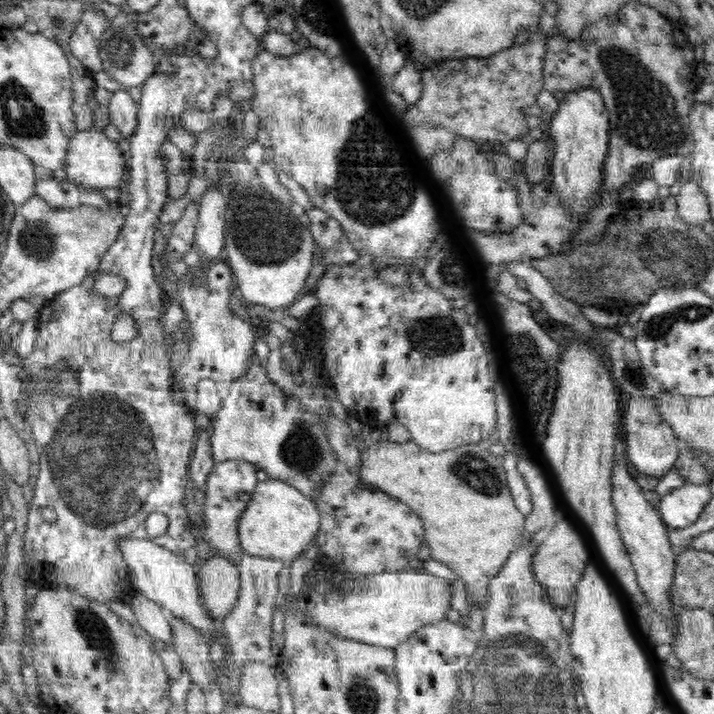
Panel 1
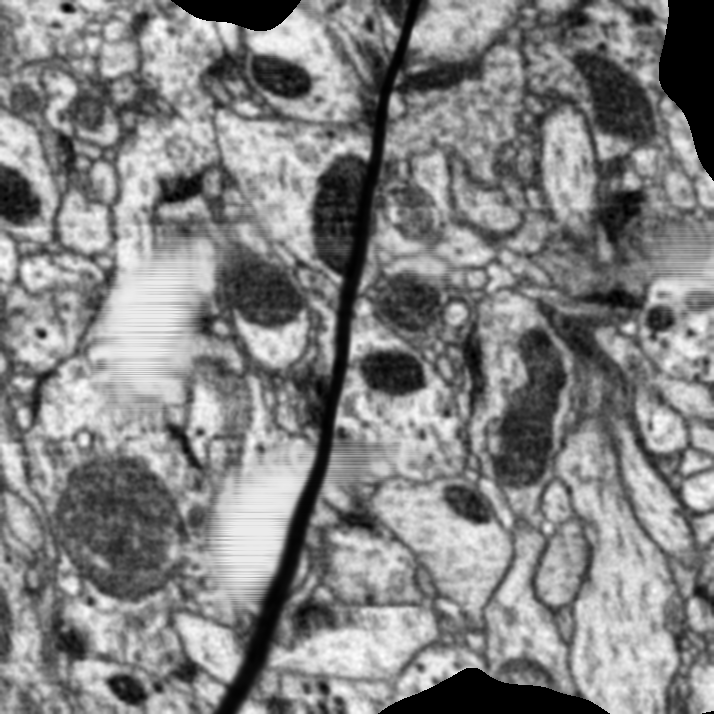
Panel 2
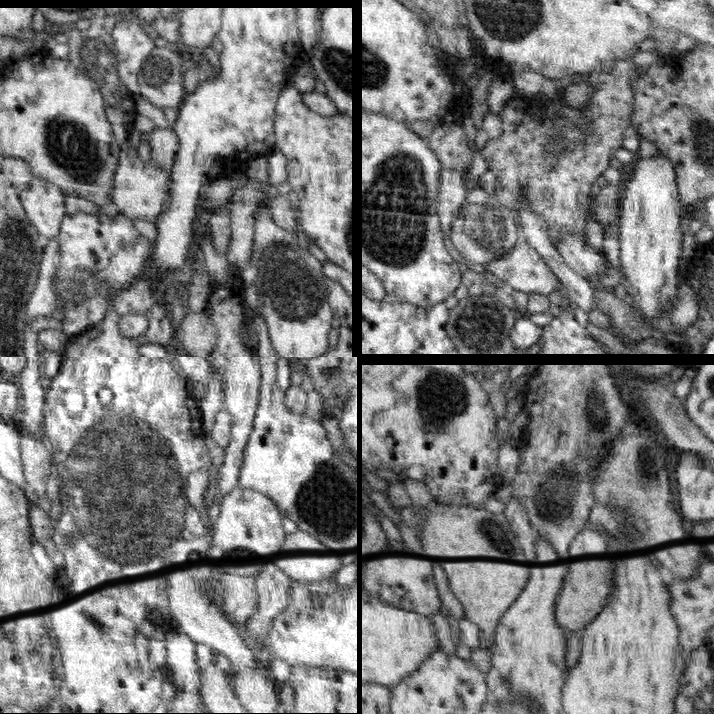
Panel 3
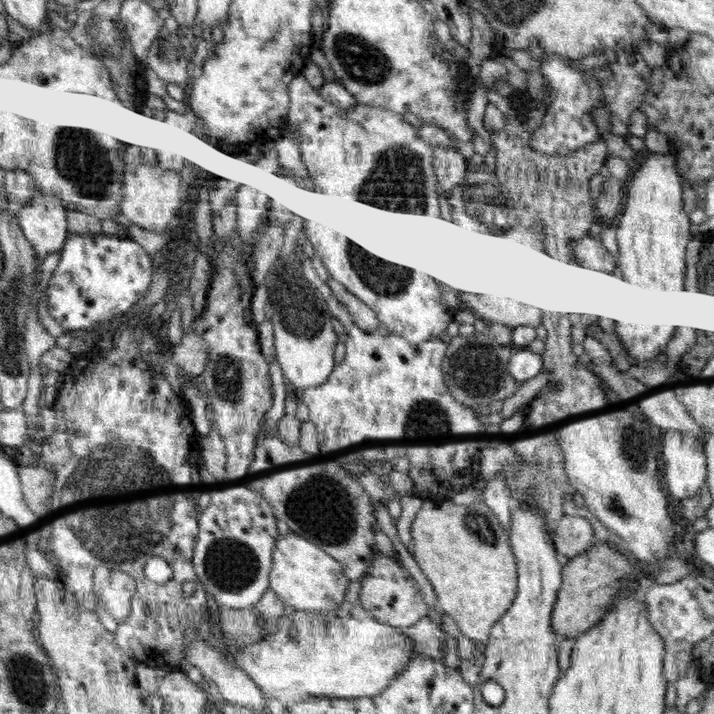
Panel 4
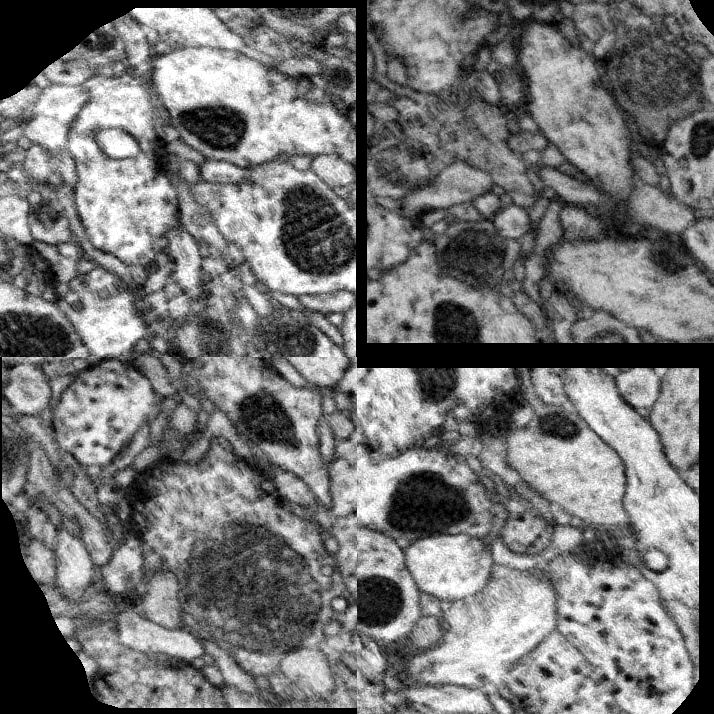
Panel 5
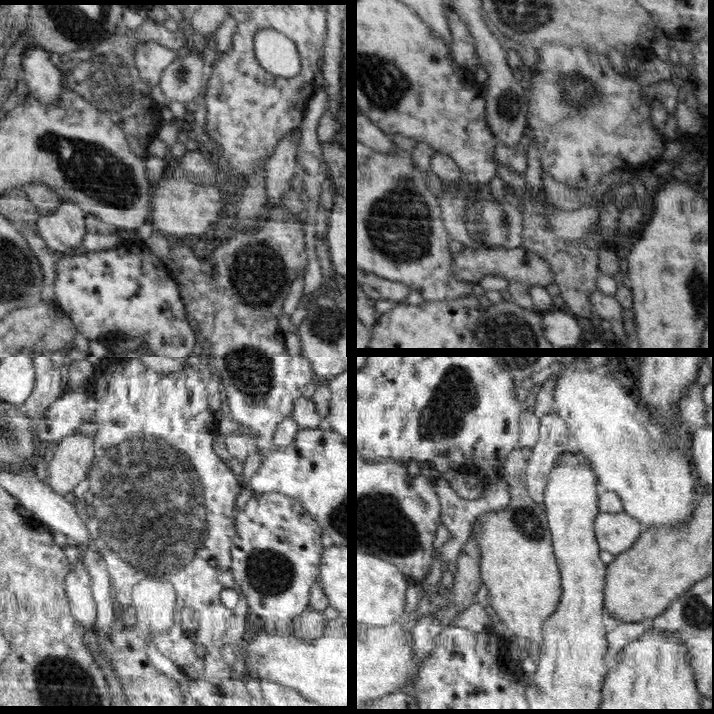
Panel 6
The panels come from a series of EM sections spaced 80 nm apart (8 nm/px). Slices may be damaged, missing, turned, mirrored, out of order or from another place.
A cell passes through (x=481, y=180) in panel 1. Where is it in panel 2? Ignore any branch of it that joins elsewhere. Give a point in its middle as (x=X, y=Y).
(x=486, y=207)

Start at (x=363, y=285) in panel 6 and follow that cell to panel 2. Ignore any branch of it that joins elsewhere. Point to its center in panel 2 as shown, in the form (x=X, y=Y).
(x=311, y=278)

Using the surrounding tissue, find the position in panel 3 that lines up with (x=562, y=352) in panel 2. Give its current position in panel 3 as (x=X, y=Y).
(x=615, y=403)

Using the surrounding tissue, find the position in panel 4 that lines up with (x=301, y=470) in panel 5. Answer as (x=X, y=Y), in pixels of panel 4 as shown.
(x=228, y=447)

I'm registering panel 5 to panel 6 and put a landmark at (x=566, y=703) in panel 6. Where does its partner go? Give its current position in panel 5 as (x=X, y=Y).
(x=687, y=557)

